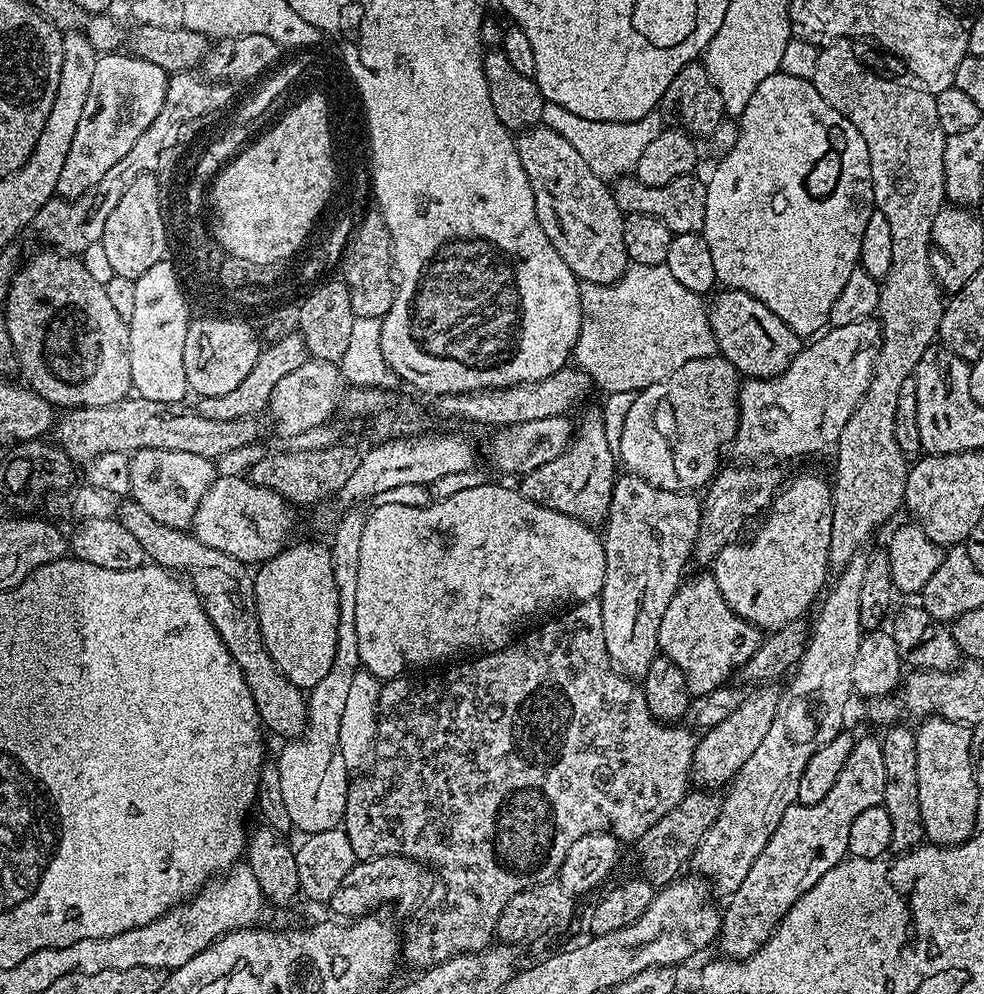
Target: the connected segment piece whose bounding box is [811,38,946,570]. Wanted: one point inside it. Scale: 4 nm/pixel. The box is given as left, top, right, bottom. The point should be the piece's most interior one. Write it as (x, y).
(899, 124)

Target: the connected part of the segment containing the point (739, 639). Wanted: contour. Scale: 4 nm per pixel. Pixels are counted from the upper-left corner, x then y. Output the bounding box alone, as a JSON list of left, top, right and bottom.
[658,574,762,696]

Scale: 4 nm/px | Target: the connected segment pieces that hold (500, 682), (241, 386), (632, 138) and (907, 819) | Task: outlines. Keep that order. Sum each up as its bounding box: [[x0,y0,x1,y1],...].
[[342,599,697,970],[194,331,309,422],[543,103,666,178],[880,726,925,853]]

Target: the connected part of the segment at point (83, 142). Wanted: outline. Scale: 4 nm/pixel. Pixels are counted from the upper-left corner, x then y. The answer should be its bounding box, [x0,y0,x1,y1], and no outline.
[56,50,169,200]

